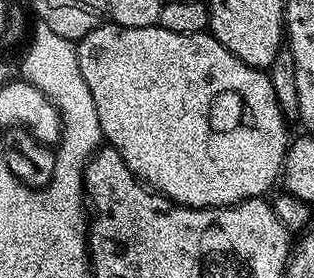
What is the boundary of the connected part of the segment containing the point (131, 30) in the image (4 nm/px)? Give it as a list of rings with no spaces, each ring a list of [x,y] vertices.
[[[112,21],[102,22],[91,33],[76,40],[79,71],[83,73],[83,81],[87,81],[87,89],[91,89],[91,97],[95,97],[95,109],[99,109],[99,125],[104,142],[114,147],[123,157],[123,161],[131,169],[131,173],[147,187],[165,195],[175,203],[185,207],[229,207],[233,203],[241,203],[245,199],[259,199],[265,190],[274,182],[278,182],[281,169],[285,166],[285,148],[289,146],[290,136],[285,135],[287,120],[279,109],[279,101],[275,97],[275,89],[271,89],[268,74],[260,67],[252,67],[239,57],[235,57],[222,45],[214,35],[202,33],[171,33],[171,29],[155,27],[124,27]]]

